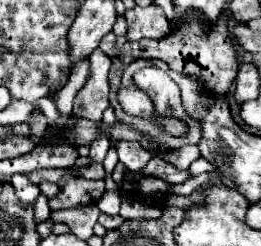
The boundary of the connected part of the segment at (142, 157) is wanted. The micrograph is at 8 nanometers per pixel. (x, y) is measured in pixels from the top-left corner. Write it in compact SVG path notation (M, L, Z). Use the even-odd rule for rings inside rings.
M119 140L115 148L119 154L119 162L123 162L131 172L141 172L147 166L147 162L153 158L151 152L147 152L139 142Z

